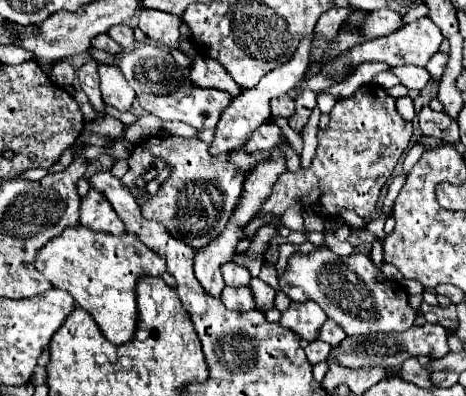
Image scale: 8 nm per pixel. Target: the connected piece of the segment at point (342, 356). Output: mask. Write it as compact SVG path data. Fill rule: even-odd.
M413 325L413 329L407 329L403 333L381 333L381 339L367 339L367 337L345 337L339 345L333 345L329 351L331 359L337 359L339 365L361 369L361 367L399 367L409 357L419 355L431 355L435 359L449 353L447 341L445 341L445 327L441 325Z

